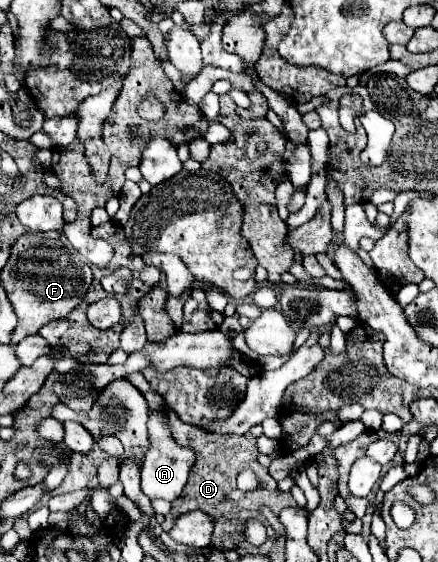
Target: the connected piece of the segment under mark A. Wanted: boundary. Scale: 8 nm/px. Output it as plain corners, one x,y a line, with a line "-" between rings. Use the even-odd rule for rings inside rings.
150,413
148,435
150,435
150,449
142,463
142,491
146,497
162,497
166,501
174,501
176,497
180,497
186,485
188,471
192,469
196,455
192,449
176,445
176,441
168,433
168,419
164,419
164,413

